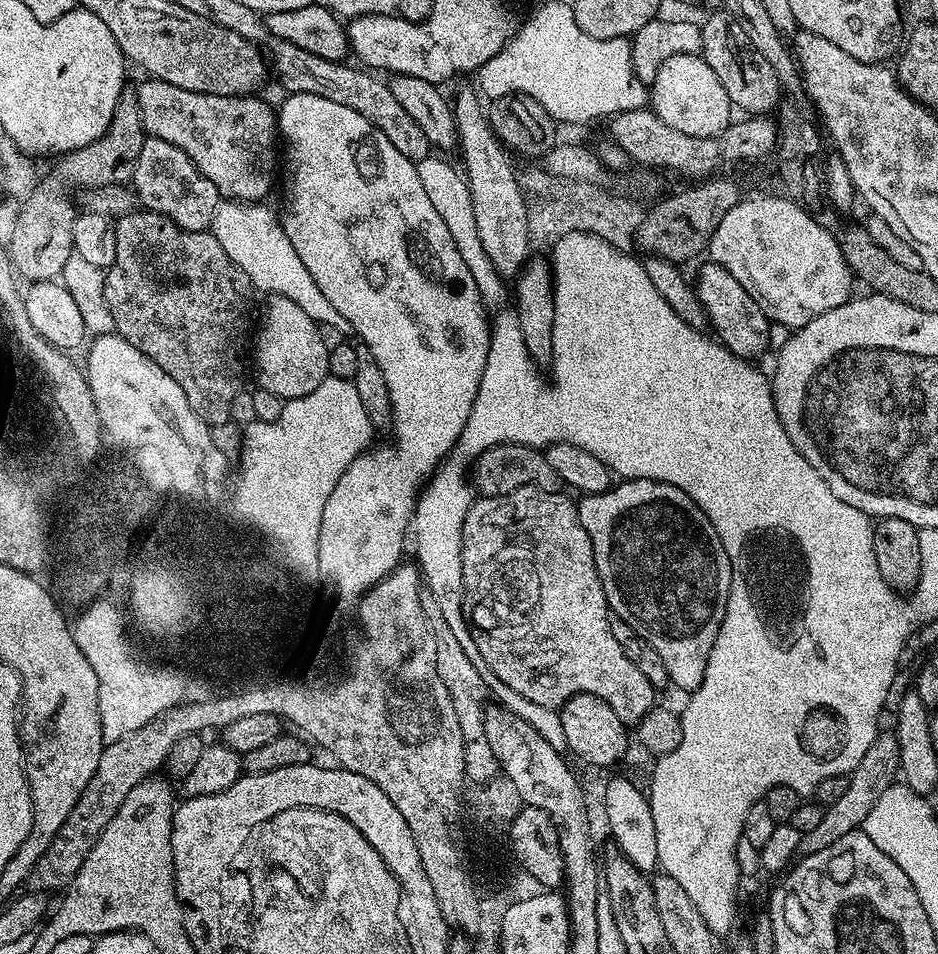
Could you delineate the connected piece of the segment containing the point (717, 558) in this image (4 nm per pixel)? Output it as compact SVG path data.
M621 479L604 492L585 495L579 501L578 507L582 526L586 526L586 534L590 534L590 542L594 546L594 562L598 566L602 590L606 594L609 609L615 615L622 617L638 635L648 640L650 646L654 646L654 650L658 650L658 658L662 658L662 666L666 666L669 681L673 685L676 683L678 687L685 688L685 693L688 694L695 692L706 674L710 650L718 638L718 630L724 621L724 611L728 605L728 595L732 585L730 558L726 554L726 546L722 546L722 538L718 538L718 534L710 522L710 518L706 518L703 510L682 490L678 490L678 486L670 486L666 482L658 482L657 480Z

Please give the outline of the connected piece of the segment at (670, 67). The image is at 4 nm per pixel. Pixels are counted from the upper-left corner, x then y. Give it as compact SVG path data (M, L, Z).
M678 54L662 62L650 85L650 108L666 122L666 126L674 126L674 130L682 130L682 134L691 136L717 136L728 127L728 115L734 112L722 82L718 82L714 70L710 70L700 54Z

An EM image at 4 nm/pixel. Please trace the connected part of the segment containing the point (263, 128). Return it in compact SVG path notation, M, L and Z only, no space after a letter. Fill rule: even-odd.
M144 78L136 88L136 97L145 133L178 146L201 174L214 182L221 197L232 202L269 199L272 183L278 180L278 116L267 100L254 94L215 96L182 90L182 86L155 78Z

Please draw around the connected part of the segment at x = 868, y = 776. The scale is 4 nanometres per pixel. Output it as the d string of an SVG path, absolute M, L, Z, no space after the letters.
M877 735L874 743L869 748L863 749L858 766L848 776L846 794L842 794L842 798L838 798L838 802L824 808L822 822L818 822L815 830L801 835L800 852L804 856L809 856L818 850L826 850L826 846L838 842L838 838L843 838L845 834L857 831L863 825L866 814L870 814L870 810L874 810L874 802L878 802L878 798L884 791L892 787L897 779L899 767L900 747L895 735Z

